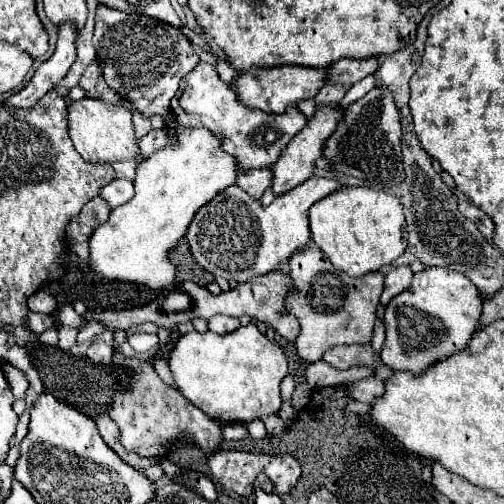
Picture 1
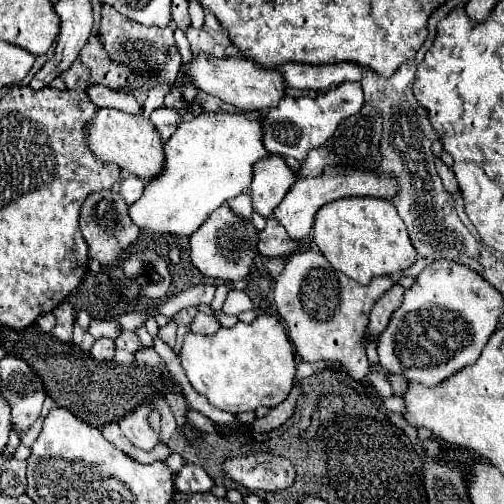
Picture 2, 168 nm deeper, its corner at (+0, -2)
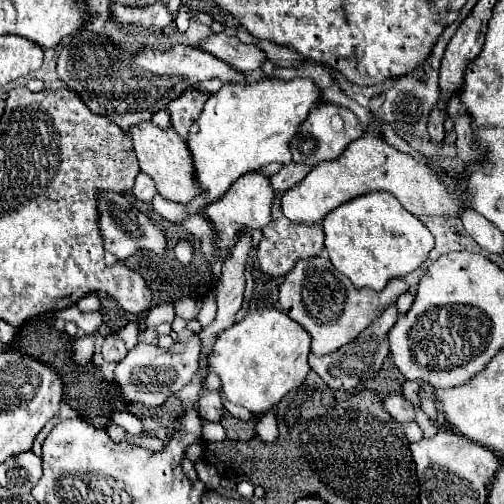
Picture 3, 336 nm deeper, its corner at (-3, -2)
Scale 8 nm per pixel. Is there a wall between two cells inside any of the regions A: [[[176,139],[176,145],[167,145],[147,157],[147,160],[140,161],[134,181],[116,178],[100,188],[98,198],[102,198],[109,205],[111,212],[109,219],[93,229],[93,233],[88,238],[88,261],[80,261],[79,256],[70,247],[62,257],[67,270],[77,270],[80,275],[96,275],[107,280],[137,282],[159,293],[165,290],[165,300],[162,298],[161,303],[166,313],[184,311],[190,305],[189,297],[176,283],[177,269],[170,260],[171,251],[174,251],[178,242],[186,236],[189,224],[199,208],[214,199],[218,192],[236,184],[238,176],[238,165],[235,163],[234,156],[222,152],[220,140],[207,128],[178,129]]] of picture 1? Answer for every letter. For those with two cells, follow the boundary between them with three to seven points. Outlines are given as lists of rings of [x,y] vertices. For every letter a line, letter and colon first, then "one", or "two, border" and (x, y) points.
A: two, border (134, 181), (133, 195), (127, 201), (111, 209)

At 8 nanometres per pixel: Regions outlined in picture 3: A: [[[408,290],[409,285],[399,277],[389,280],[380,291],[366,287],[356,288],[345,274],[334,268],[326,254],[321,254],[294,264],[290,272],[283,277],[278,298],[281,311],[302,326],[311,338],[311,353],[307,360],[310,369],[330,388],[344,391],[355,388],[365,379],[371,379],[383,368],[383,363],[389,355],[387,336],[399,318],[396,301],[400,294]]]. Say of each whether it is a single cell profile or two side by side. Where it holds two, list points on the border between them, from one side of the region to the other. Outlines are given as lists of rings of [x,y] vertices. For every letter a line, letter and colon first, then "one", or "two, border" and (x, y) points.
A: two, border (395, 303), (388, 305), (346, 345), (342, 345), (326, 355), (311, 353)

